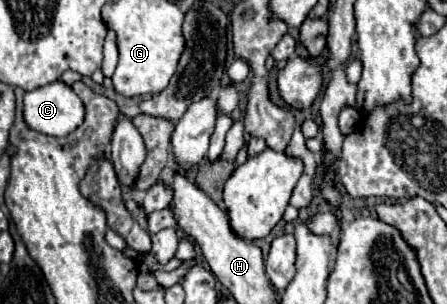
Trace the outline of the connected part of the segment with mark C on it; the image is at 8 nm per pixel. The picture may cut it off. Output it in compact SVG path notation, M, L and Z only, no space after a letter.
M57 80L27 92L23 114L33 130L47 136L65 136L83 122L85 106L69 84Z

